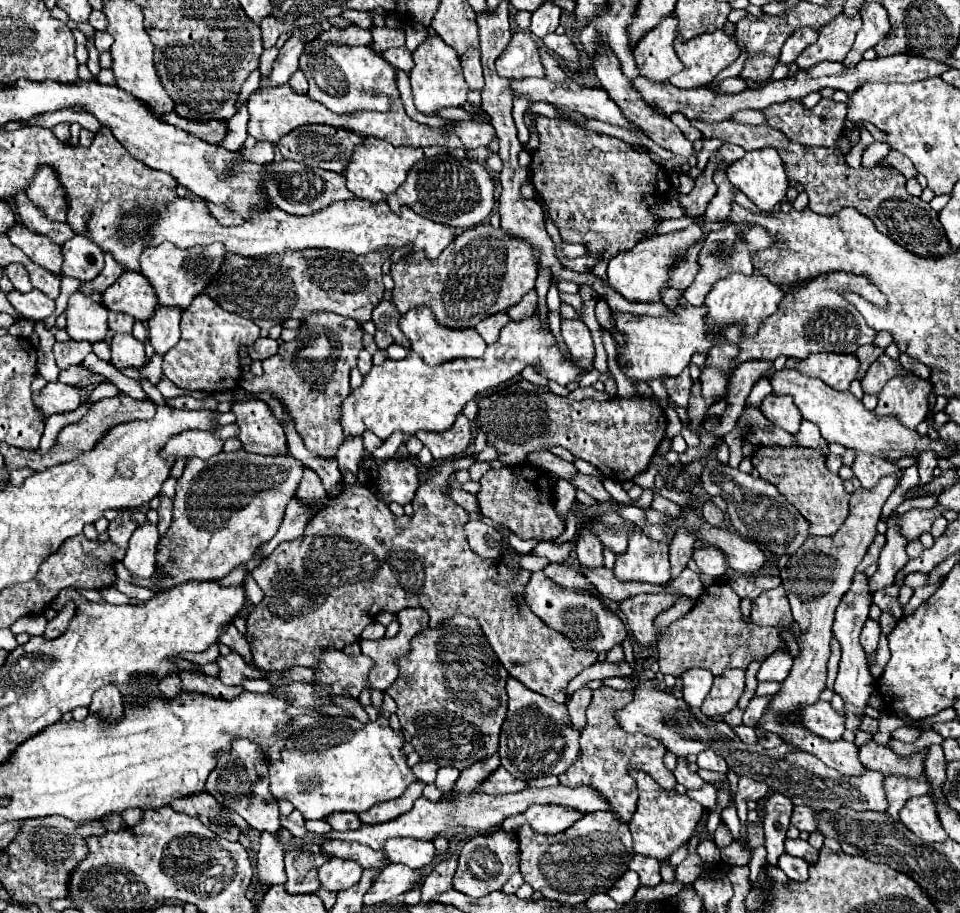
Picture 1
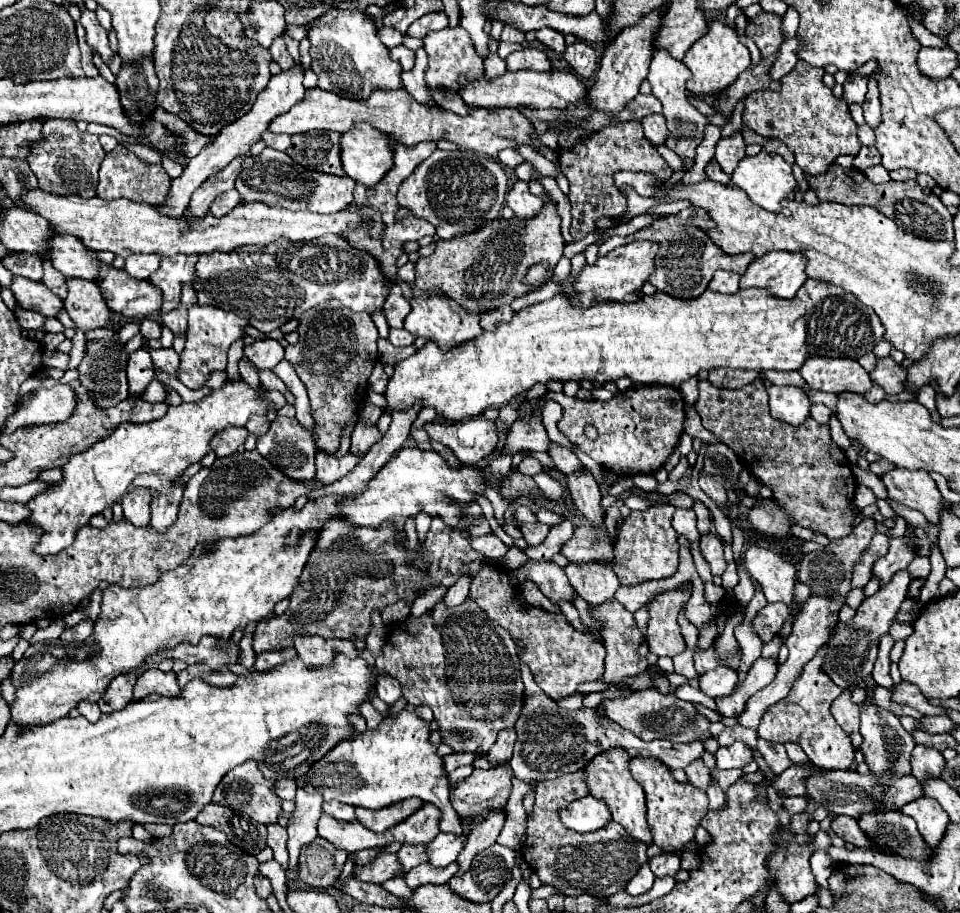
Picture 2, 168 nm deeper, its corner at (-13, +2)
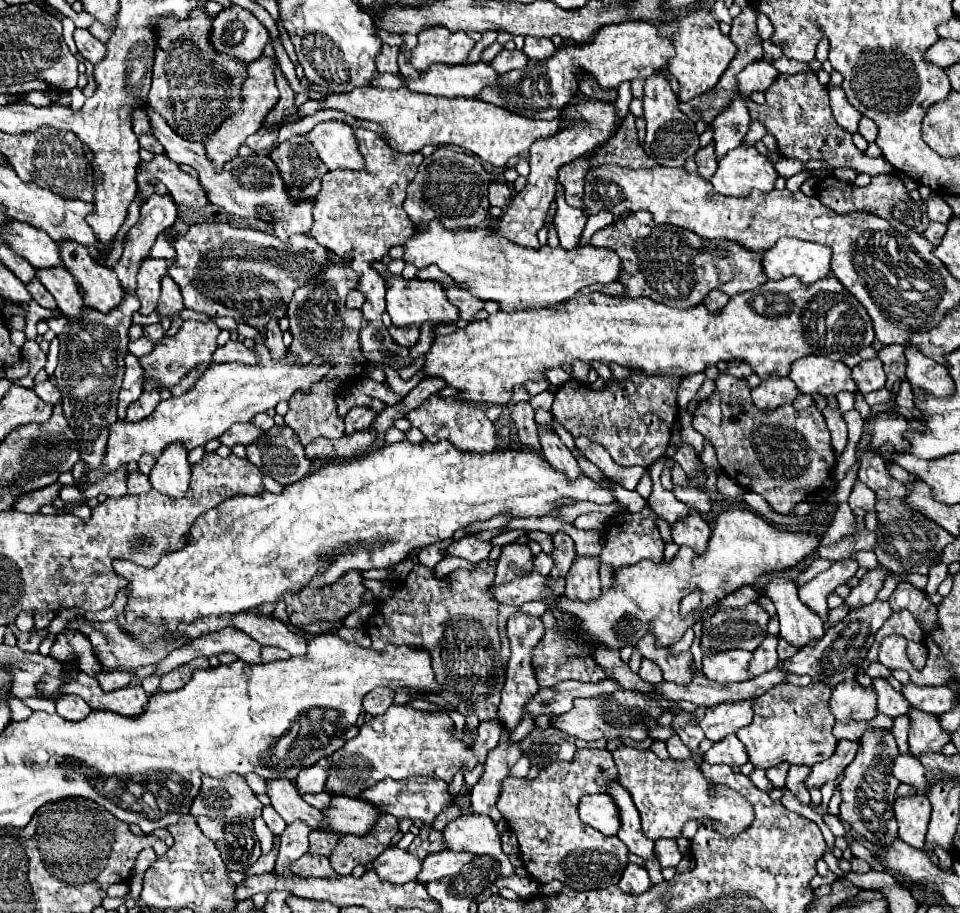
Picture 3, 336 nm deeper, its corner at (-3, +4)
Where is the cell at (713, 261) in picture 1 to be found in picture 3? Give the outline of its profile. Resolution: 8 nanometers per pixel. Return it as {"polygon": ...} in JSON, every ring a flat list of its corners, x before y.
{"polygon":[[712,291,712,295,708,295,708,301,704,301,704,305,708,307,710,313,718,313,718,311,722,311,726,307,728,299,730,297,724,295,722,291]]}

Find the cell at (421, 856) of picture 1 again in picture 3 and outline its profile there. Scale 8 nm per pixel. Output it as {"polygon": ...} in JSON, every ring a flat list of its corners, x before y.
{"polygon":[[464,813,448,823,444,831,446,847,452,851,472,851,474,855,490,855,500,861,501,876,514,874,515,868,509,861,509,856,500,849,500,833,492,817]]}

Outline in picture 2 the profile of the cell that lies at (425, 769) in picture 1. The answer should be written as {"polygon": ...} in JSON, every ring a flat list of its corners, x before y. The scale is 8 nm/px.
{"polygon":[[452,753,452,755,444,757,444,767,450,773,460,765,472,765,474,759,476,759,476,755,472,755,472,753]]}

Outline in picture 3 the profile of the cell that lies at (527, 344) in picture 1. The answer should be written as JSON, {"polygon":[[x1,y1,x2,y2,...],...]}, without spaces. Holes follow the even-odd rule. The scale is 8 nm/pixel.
{"polygon":[[798,277,768,281,764,283,764,287,756,287,756,291,748,291,746,295,734,295,724,311,720,311,720,315,708,315,708,309,704,305,680,311,660,305,652,299,608,297,604,293,592,293,588,297,574,295,574,299,568,299,568,303,550,309,544,307,514,313,498,311,486,321,468,323,466,327,460,327,450,335,436,337,432,349,426,353,424,371,428,377,440,377,446,381,446,385,462,389,460,399,486,405,508,405,514,387,524,385,530,379,544,379,546,369,562,367,564,363,572,363,574,359,582,359,586,363,596,359,606,365,614,361,628,369,640,367,646,375,678,377,700,373,704,371,704,367,716,365,720,361,744,359,752,365,754,373,760,379,766,379,772,373,786,377,790,373,790,365,796,359,808,355,824,355,828,359,840,361,842,357,854,355,874,341,872,319,866,315,864,307,860,307,856,297,848,295,836,279,830,285,830,291,820,291,820,299,816,301,814,285,804,285],[828,313,840,315,834,321,828,321]]}

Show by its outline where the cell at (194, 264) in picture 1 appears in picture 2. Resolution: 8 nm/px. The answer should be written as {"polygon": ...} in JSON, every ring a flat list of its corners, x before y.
{"polygon":[[174,255,164,257,160,261,160,267,154,271,154,277,150,281,162,289,164,307,162,311,176,309,180,303,180,291,184,285,192,287,196,281,196,261,198,255]]}

